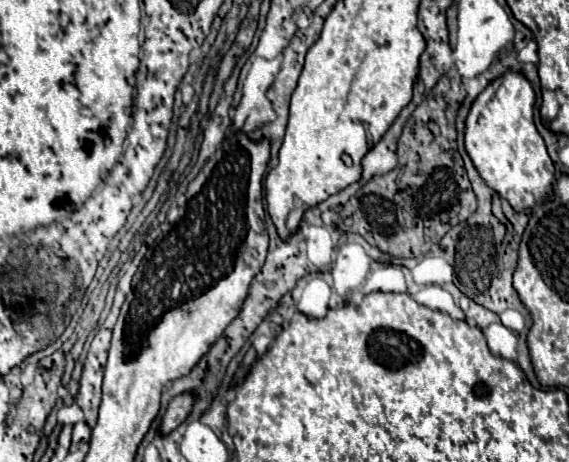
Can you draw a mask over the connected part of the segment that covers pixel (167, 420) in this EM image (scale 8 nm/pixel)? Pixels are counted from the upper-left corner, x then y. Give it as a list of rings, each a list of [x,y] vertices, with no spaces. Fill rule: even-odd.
[[[182,393],[182,395],[178,395],[170,401],[168,411],[166,411],[166,415],[160,423],[160,435],[162,437],[170,435],[188,417],[188,413],[192,409],[192,403],[194,403],[194,395],[190,395],[190,393]]]

